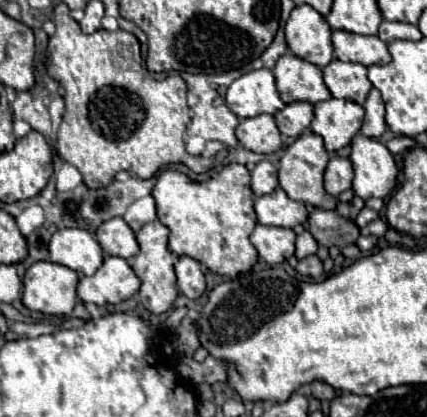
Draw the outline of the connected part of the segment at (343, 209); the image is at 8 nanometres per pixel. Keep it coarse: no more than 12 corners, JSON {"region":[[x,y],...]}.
{"region":[[355,196],[351,202],[339,202],[337,212],[357,218],[365,200]]}

